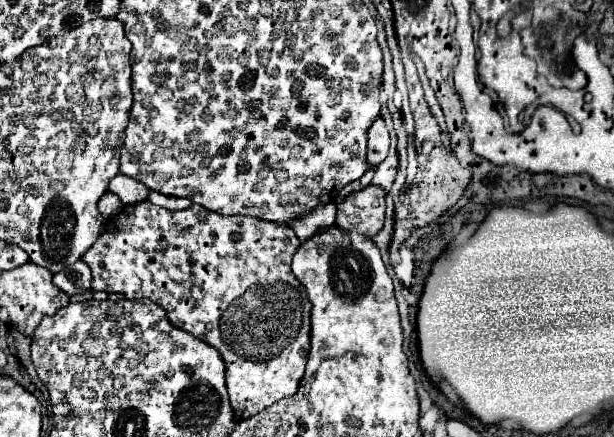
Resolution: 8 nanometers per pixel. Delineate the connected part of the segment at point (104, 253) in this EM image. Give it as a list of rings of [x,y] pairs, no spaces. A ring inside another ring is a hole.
[[[141,201],[137,205],[125,205],[117,215],[113,215],[113,219],[107,219],[103,235],[81,255],[81,261],[85,261],[91,269],[91,275],[93,275],[91,289],[93,291],[121,293],[127,299],[149,299],[165,309],[171,325],[185,329],[185,331],[193,333],[195,337],[203,339],[205,343],[209,343],[211,347],[215,347],[219,351],[221,359],[225,361],[225,369],[227,369],[225,379],[227,379],[231,407],[233,407],[237,419],[249,419],[249,417],[257,415],[259,411],[267,409],[269,405],[281,401],[283,397],[295,395],[299,389],[299,381],[305,373],[305,363],[307,363],[309,343],[311,343],[309,341],[311,303],[309,303],[305,287],[297,281],[297,277],[291,271],[291,259],[293,259],[295,251],[299,249],[299,245],[301,245],[301,241],[297,239],[295,231],[291,227],[281,227],[279,223],[261,223],[261,219],[251,219],[251,217],[243,217],[243,215],[223,217],[213,211],[205,211],[205,207],[199,207],[199,205],[191,205],[189,209],[183,209],[183,211],[167,211],[163,207],[153,205],[151,201]]]

